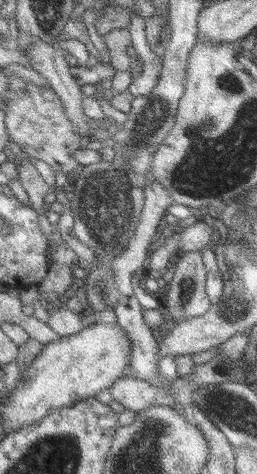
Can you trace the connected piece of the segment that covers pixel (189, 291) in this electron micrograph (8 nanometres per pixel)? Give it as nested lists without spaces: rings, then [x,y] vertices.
[[[200,250],[186,251],[181,256],[171,259],[170,267],[173,271],[171,282],[158,295],[158,310],[164,314],[169,326],[183,322],[183,319],[198,318],[210,309],[210,302],[205,297],[205,269],[201,263]]]

